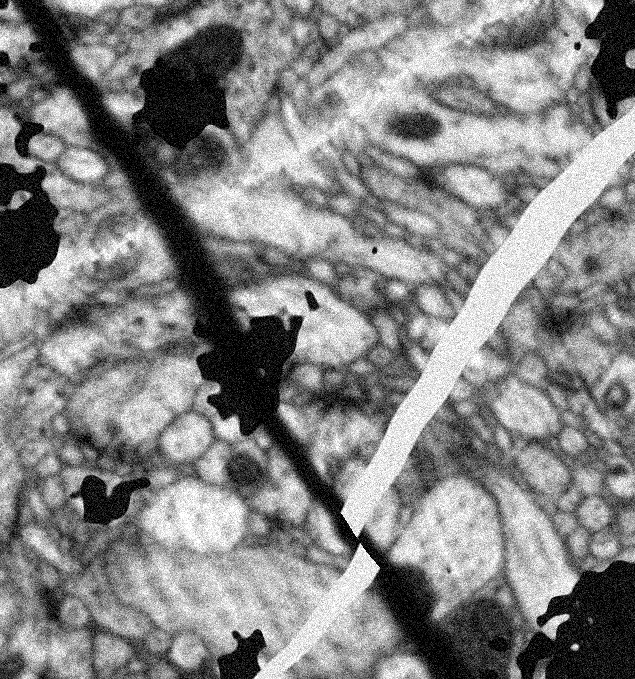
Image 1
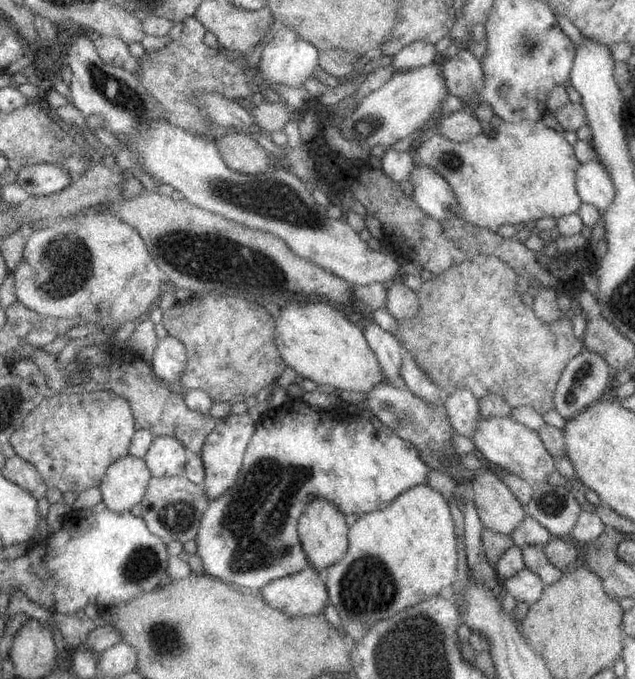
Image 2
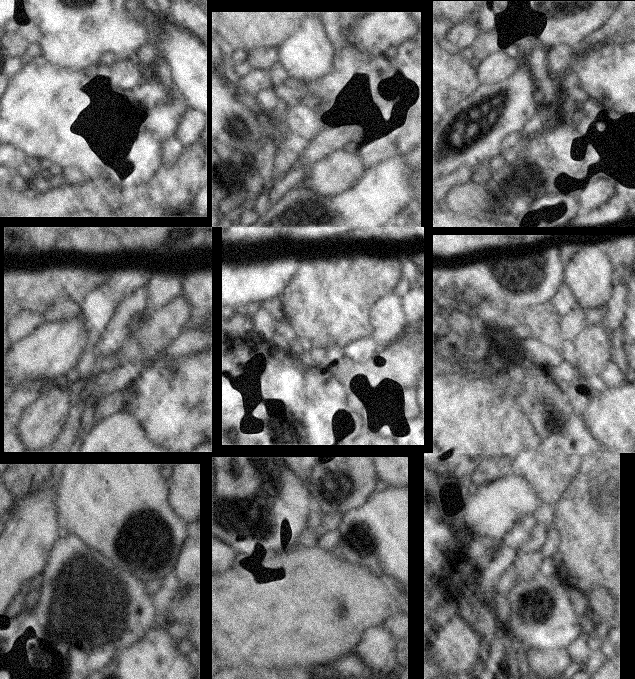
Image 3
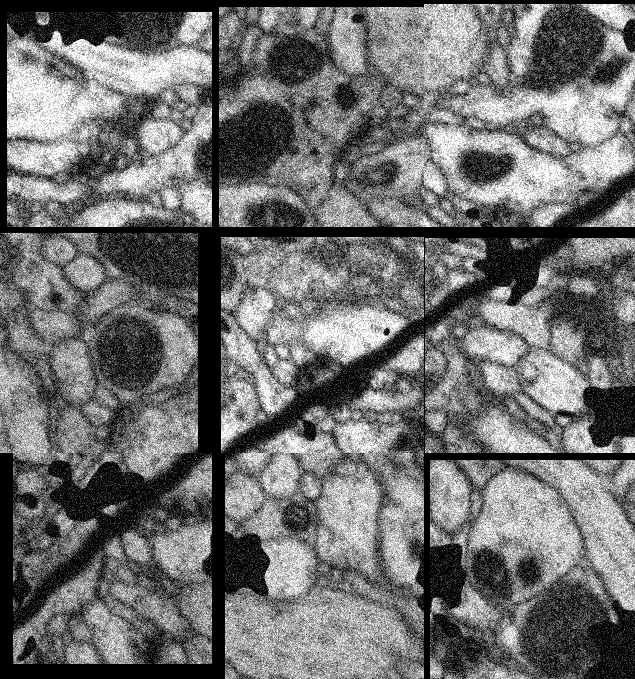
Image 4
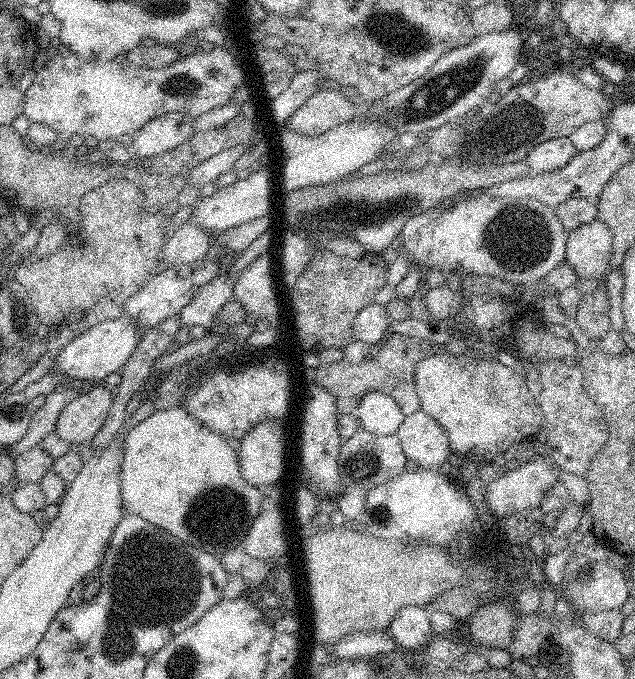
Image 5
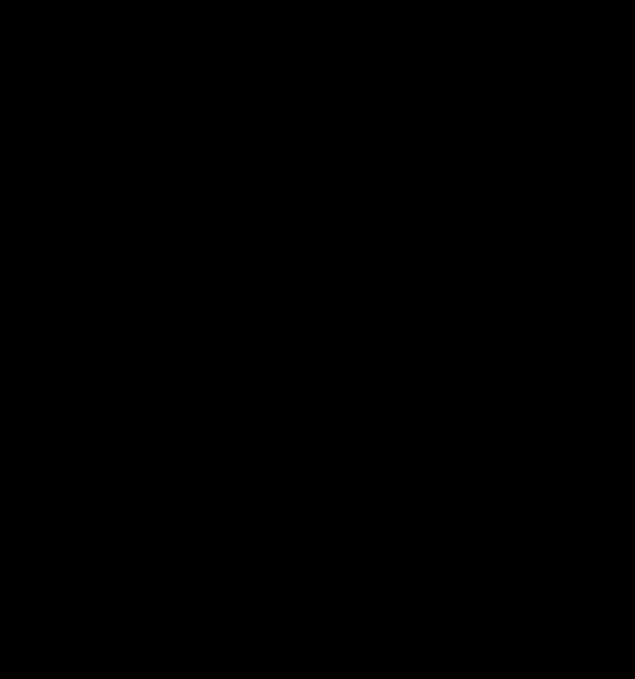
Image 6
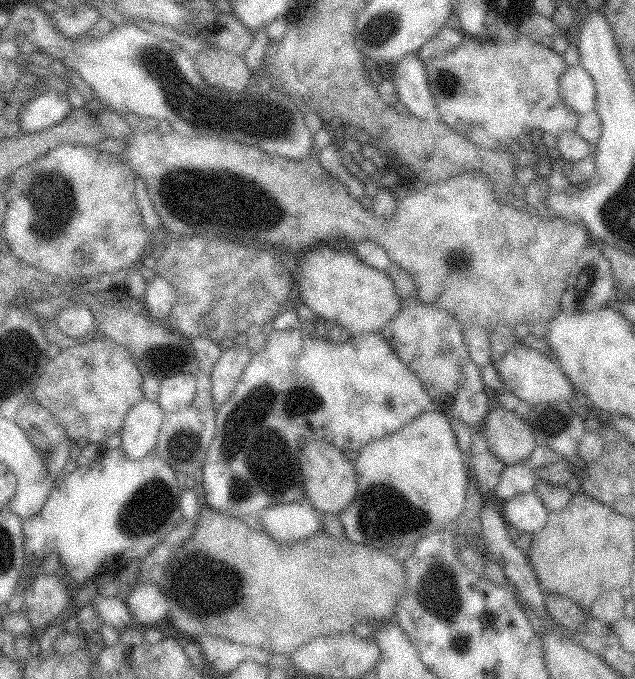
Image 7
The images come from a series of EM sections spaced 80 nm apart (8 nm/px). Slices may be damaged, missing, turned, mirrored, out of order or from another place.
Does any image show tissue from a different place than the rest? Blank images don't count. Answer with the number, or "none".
none

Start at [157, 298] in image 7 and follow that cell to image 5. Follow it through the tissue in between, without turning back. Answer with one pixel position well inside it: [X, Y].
[371, 325]

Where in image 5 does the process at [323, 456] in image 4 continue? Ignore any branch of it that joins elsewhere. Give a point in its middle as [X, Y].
[394, 364]

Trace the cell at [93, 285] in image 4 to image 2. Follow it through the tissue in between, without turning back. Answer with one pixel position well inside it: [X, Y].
[42, 180]

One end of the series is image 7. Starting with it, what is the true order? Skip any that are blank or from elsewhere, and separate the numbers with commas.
7, 2, 3, 5, 1, 4

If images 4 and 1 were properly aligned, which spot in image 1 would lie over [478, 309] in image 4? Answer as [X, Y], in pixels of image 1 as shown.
[424, 303]

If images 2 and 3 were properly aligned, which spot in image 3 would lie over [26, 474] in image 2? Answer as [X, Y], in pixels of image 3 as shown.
[493, 465]

